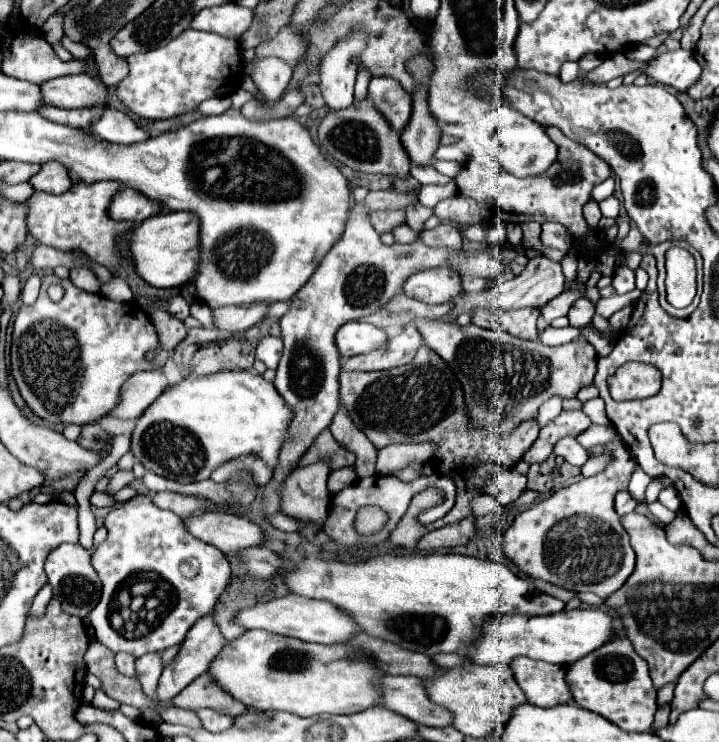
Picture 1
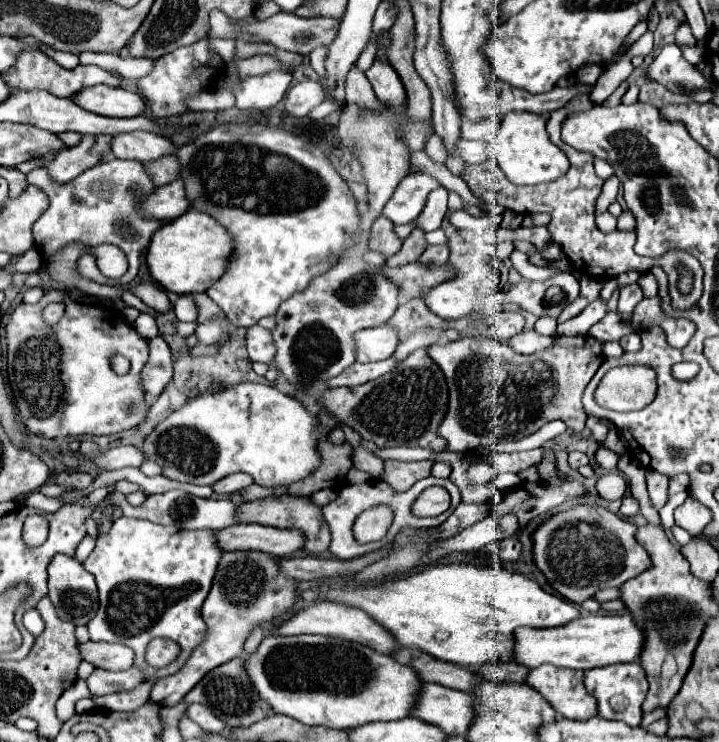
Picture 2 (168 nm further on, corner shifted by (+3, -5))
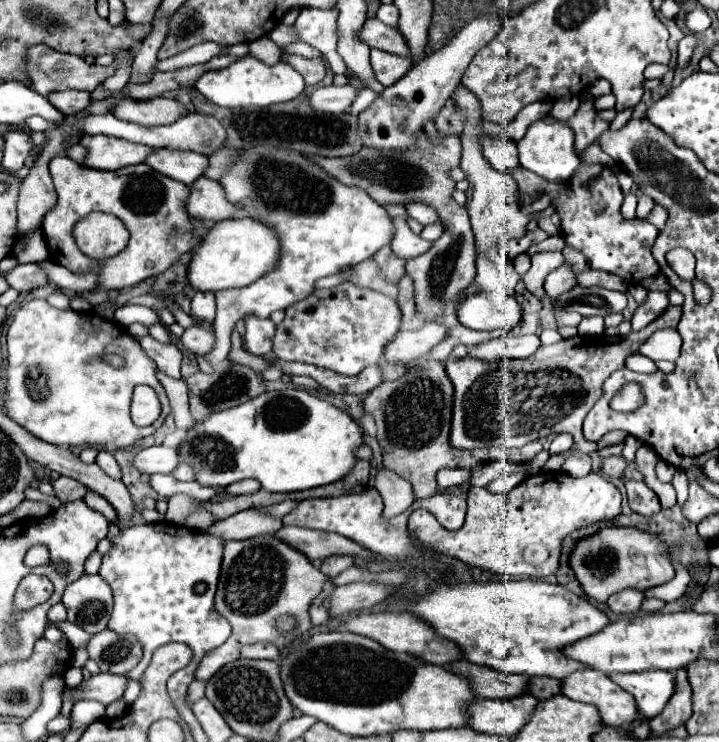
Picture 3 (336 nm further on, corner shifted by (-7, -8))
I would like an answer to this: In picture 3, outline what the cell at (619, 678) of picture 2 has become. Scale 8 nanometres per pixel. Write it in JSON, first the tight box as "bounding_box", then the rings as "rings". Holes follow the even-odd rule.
{"bounding_box":[611,669,675,719],"rings":[[[659,669],[643,673],[613,673],[611,681],[635,697],[639,713],[647,719],[659,715],[675,691],[675,673]]]}

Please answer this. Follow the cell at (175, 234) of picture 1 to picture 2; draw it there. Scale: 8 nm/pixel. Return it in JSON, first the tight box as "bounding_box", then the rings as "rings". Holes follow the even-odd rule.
{"bounding_box":[147,210,231,294],"rings":[[[187,210],[177,220],[165,222],[153,236],[147,248],[147,268],[153,280],[165,290],[175,288],[175,294],[195,294],[205,292],[225,270],[227,258],[231,254],[229,232],[213,220],[209,214]]]}

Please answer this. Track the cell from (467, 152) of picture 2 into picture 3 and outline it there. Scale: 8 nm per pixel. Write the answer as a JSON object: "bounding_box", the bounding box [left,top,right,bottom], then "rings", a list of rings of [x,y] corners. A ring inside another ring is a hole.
{"bounding_box":[479,135,519,171],"rings":[[[487,135],[479,141],[483,157],[495,167],[497,171],[509,171],[519,165],[519,151],[515,145],[507,145],[507,141],[489,141]]]}

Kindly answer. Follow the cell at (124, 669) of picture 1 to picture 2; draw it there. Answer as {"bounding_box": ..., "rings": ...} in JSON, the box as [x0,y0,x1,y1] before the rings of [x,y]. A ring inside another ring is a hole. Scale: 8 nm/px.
{"bounding_box":[79,642,133,672],"rings":[[[85,642],[79,644],[83,660],[91,662],[95,668],[119,672],[133,666],[133,650],[121,644],[105,644],[105,642]]]}

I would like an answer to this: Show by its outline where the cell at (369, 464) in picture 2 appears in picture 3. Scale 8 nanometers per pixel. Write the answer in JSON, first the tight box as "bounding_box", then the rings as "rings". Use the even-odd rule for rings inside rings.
{"bounding_box":[375,469,415,517],"rings":[[[379,469],[377,471],[375,489],[383,497],[383,503],[385,503],[383,515],[385,517],[395,517],[395,515],[403,513],[415,501],[411,483],[405,481],[405,479],[401,479],[393,471],[387,471],[387,469]]]}

